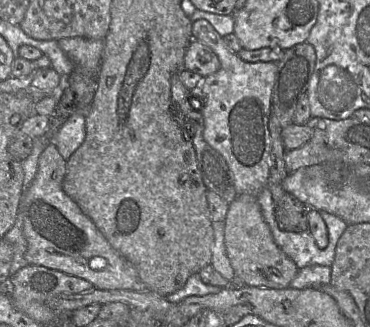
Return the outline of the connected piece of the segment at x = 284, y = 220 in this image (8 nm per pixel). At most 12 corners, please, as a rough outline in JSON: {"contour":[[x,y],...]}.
{"contour":[[285,193],[275,206],[278,228],[308,229],[309,206]]}

